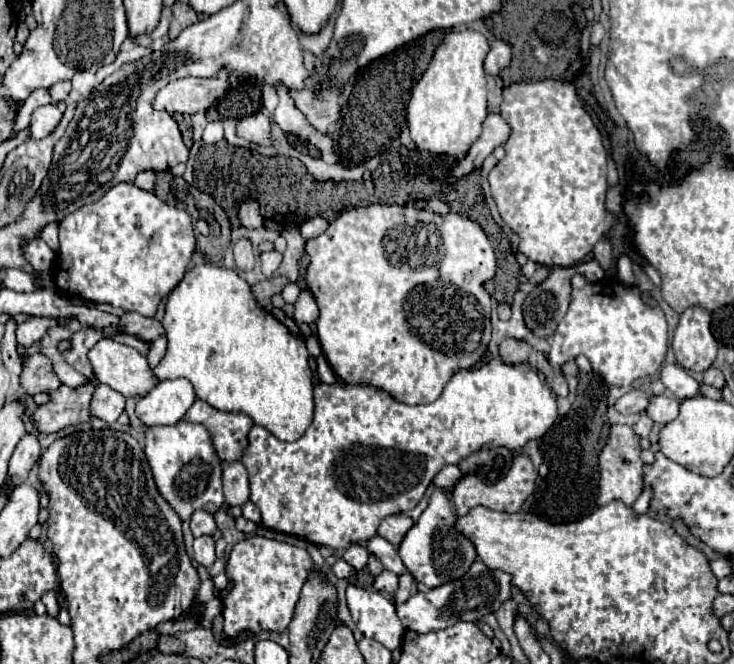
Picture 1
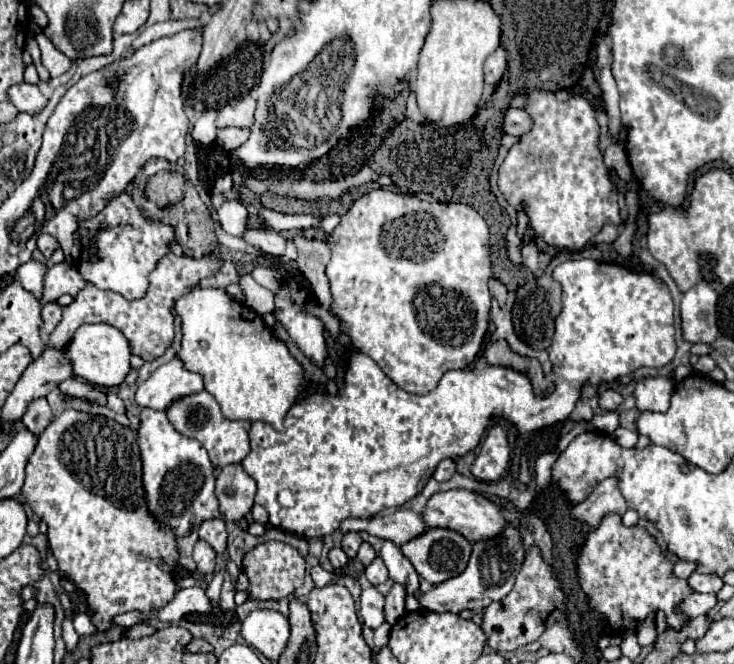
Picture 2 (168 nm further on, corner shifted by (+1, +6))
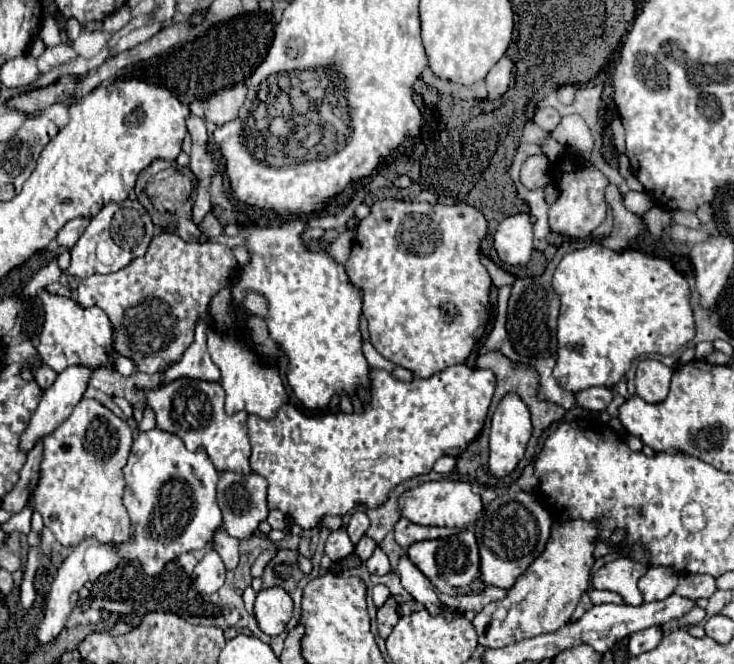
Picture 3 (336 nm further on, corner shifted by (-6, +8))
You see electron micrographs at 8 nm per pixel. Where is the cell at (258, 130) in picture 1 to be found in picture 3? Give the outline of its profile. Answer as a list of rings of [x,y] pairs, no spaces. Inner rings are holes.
[[[239,82],[239,84],[233,84],[231,88],[225,88],[209,96],[205,106],[205,120],[217,126],[233,120],[245,102],[245,94],[247,94],[247,88],[245,84]]]

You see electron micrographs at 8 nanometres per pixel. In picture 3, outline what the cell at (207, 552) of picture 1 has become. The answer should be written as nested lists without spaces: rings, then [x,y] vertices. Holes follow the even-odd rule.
[[[209,550],[193,570],[193,584],[201,594],[217,592],[225,582],[225,566],[215,550]]]

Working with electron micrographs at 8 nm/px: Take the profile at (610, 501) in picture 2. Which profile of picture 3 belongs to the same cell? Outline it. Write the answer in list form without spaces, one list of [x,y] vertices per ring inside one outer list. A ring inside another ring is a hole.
[[[583,520],[555,522],[551,528],[551,542],[547,550],[517,578],[515,586],[509,590],[507,598],[501,602],[487,604],[475,618],[473,626],[477,632],[477,642],[485,648],[503,648],[517,644],[525,638],[533,638],[547,632],[557,632],[571,620],[571,614],[589,586],[589,576],[593,568],[597,526]],[[495,608],[505,608],[505,620],[493,620]]]

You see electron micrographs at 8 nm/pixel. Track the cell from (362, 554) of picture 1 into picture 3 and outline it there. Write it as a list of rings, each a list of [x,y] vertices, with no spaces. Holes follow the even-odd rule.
[[[353,512],[353,516],[351,516],[351,520],[349,520],[349,524],[347,524],[347,532],[349,532],[349,538],[351,538],[351,542],[355,544],[355,542],[359,542],[359,538],[367,532],[367,528],[369,528],[369,518],[367,518],[367,514],[365,512]]]

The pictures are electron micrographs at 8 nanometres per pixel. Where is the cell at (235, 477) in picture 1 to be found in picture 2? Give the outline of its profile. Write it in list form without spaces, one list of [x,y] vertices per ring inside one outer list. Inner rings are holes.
[[[228,464],[216,478],[216,496],[224,520],[240,520],[254,504],[256,482],[242,470],[240,464]]]

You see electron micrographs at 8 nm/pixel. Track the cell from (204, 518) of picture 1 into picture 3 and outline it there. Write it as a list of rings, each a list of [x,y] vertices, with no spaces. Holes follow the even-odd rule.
[[[217,530],[213,536],[213,548],[223,558],[227,570],[235,570],[239,564],[239,540],[231,538],[229,534],[223,534],[223,530]]]

